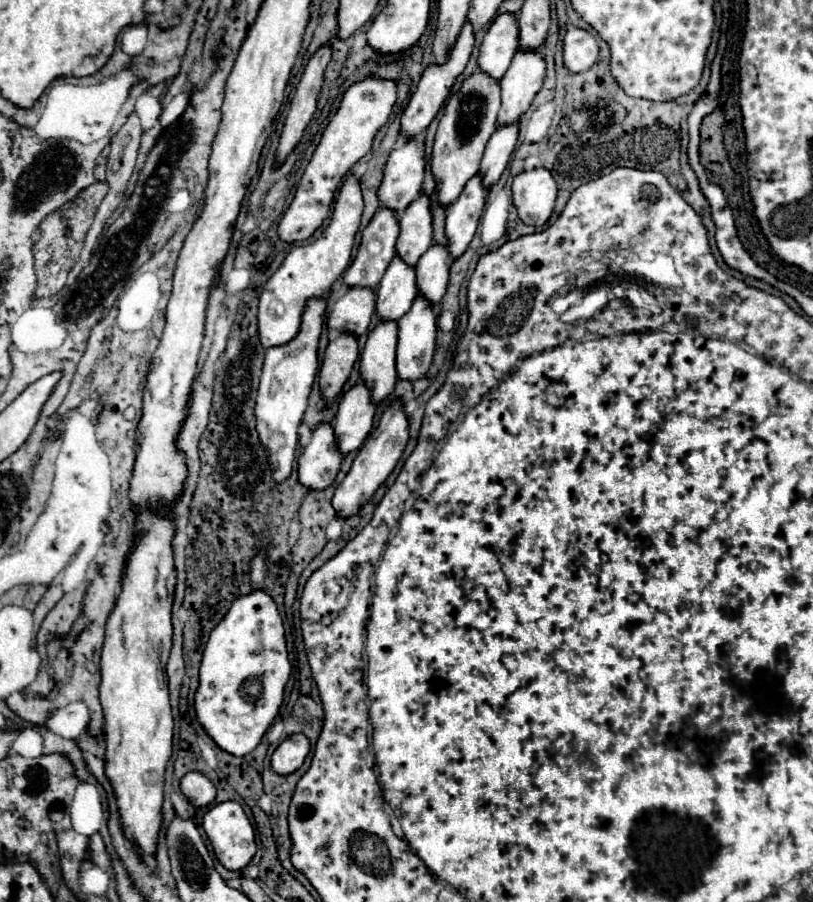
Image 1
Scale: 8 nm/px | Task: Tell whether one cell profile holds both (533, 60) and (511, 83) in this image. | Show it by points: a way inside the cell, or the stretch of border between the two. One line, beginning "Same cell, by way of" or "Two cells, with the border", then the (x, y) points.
Same cell, by way of (525, 74)

